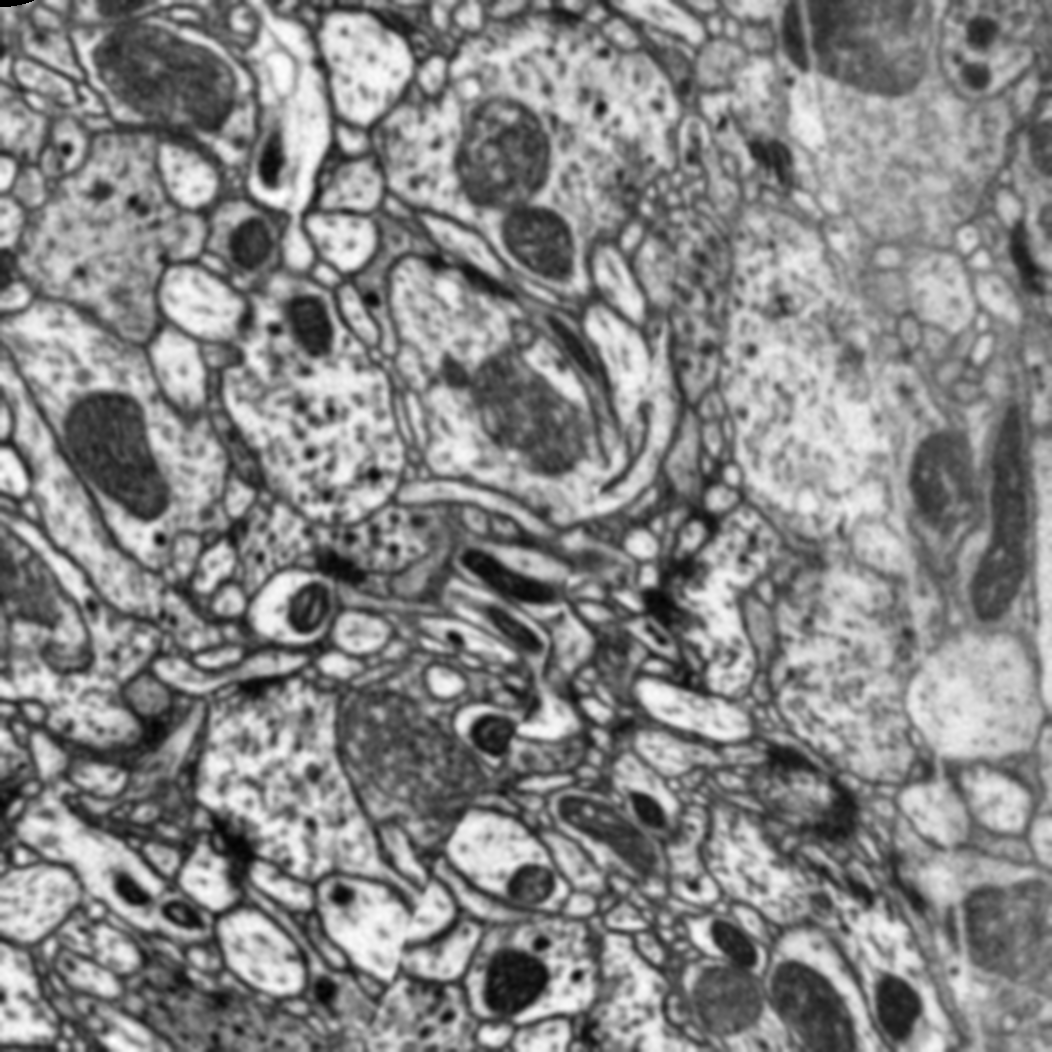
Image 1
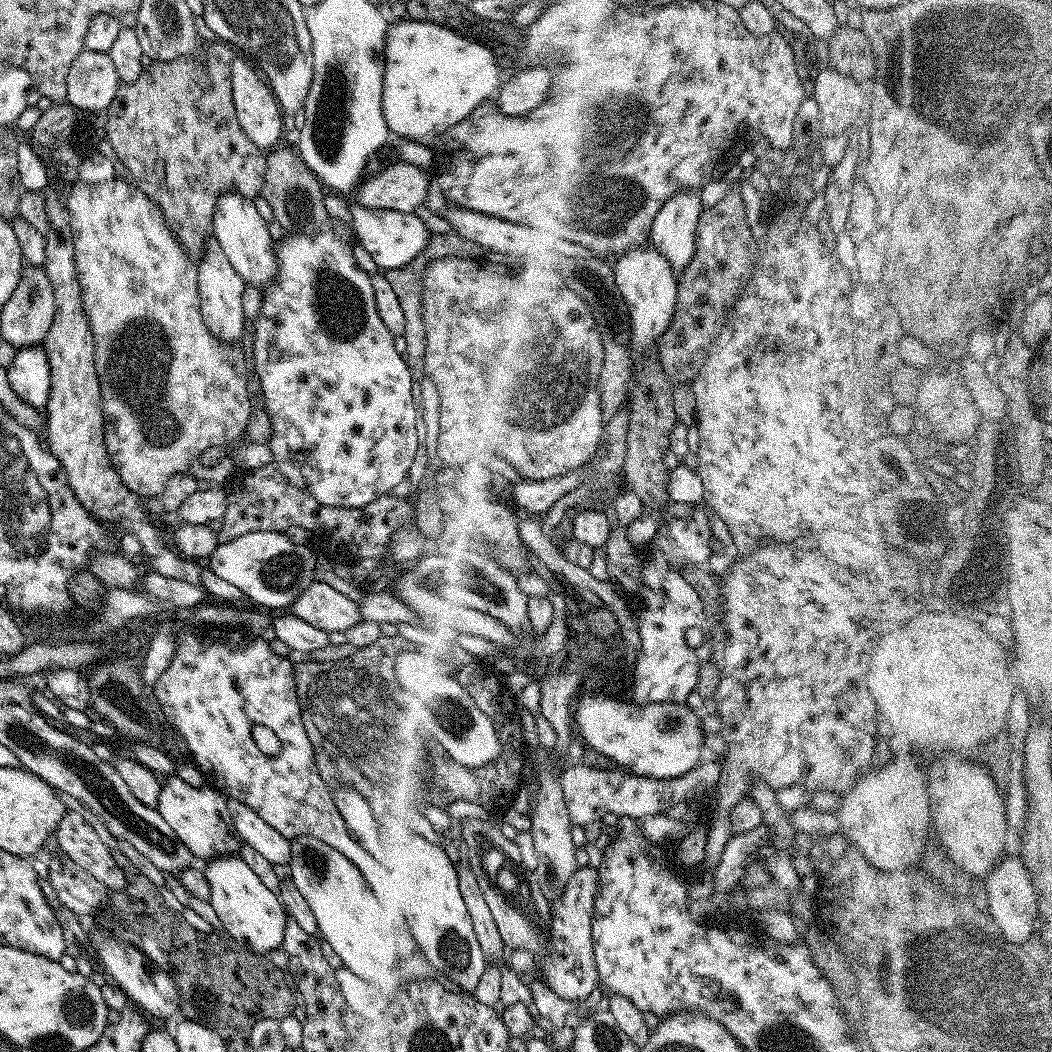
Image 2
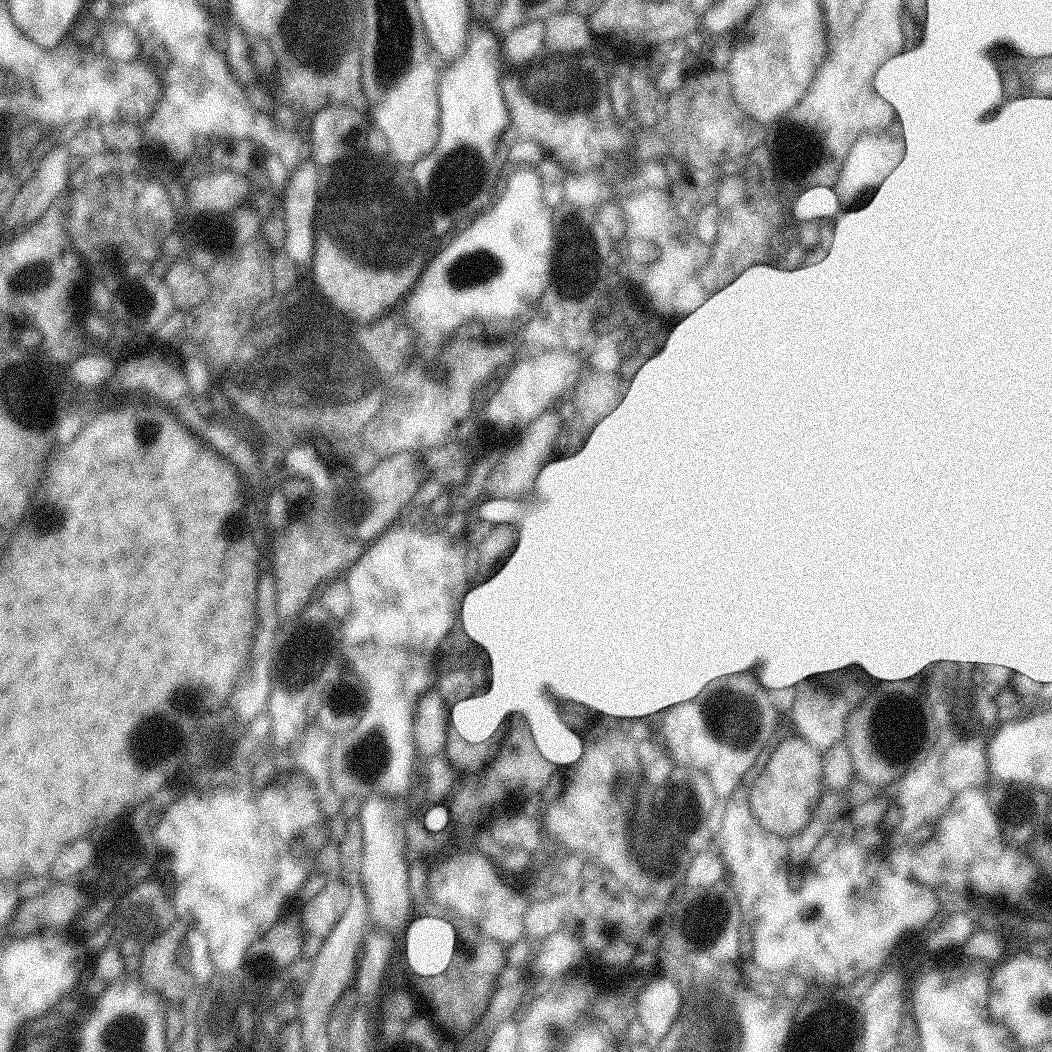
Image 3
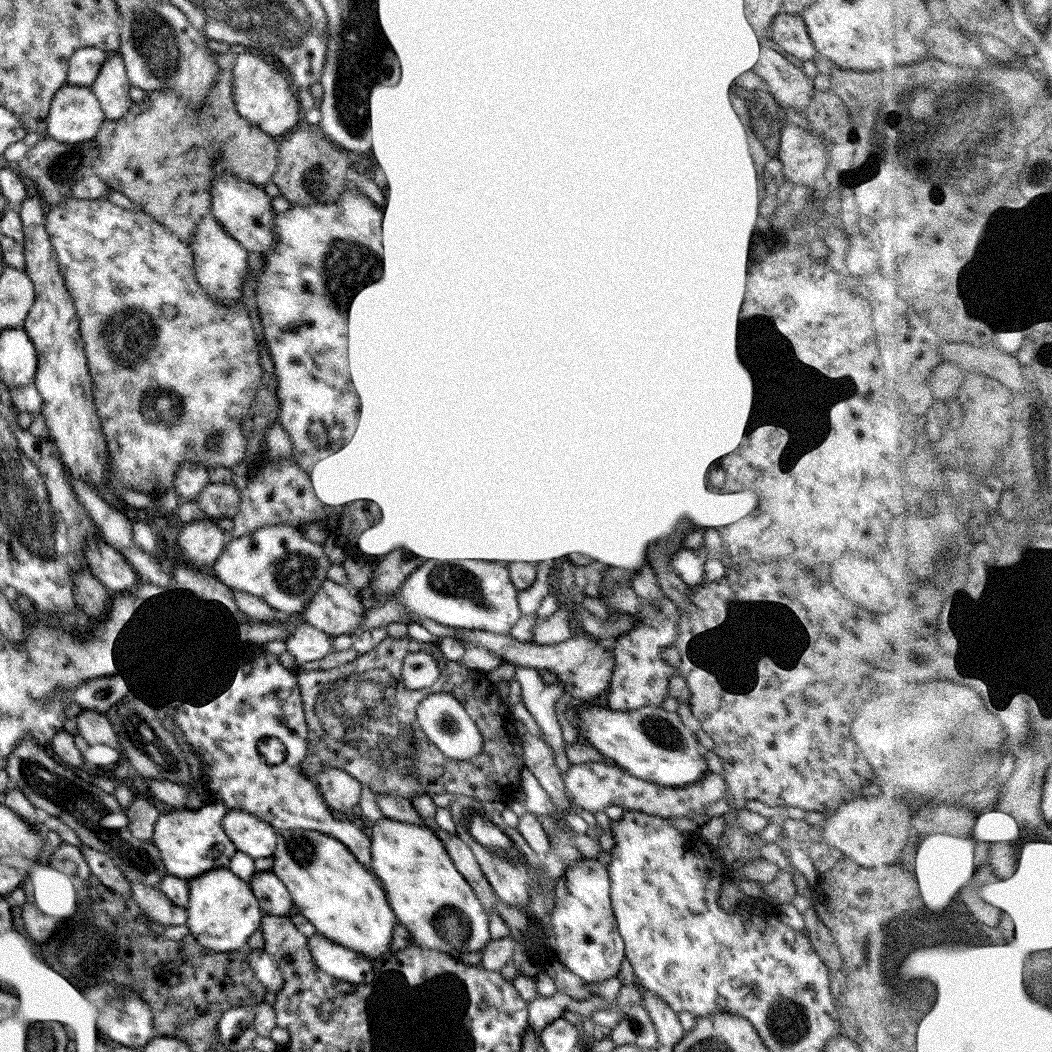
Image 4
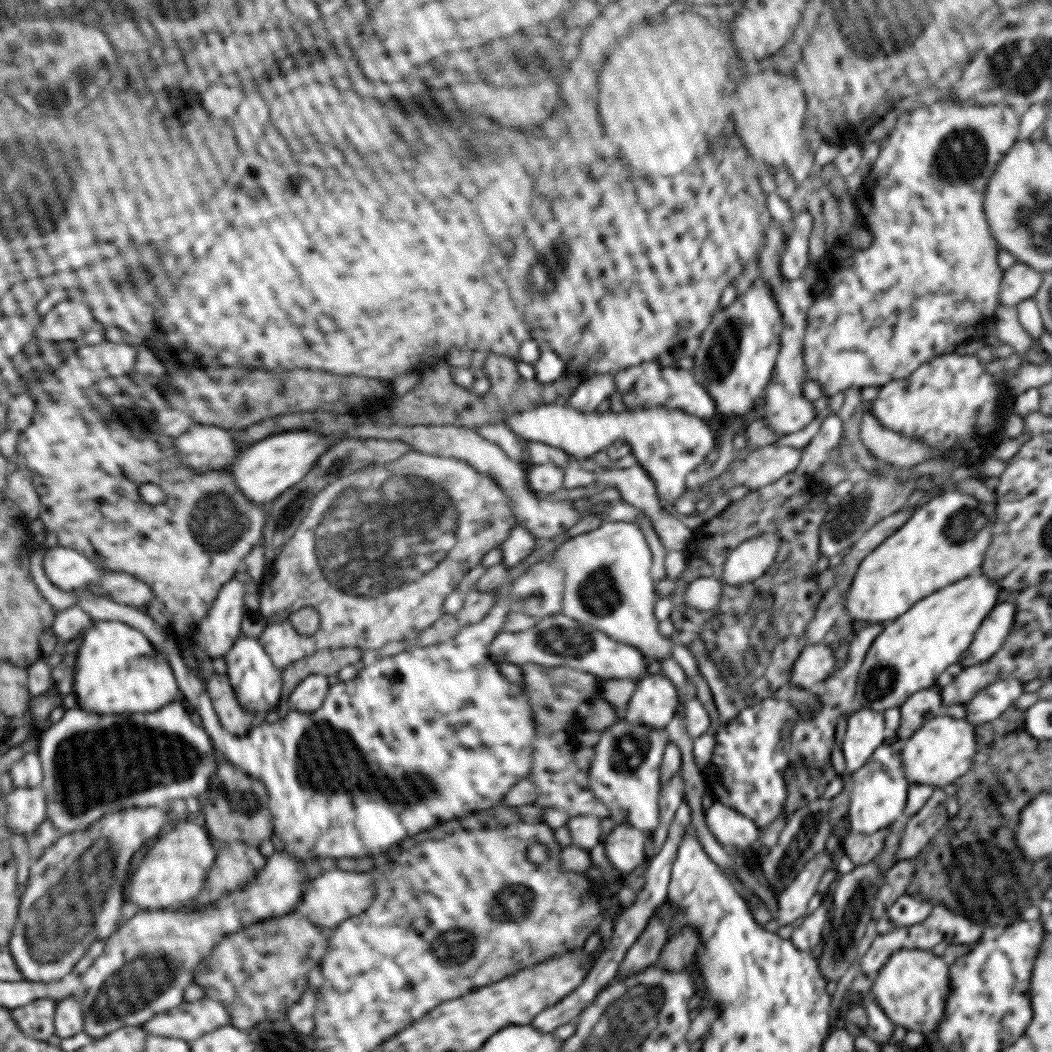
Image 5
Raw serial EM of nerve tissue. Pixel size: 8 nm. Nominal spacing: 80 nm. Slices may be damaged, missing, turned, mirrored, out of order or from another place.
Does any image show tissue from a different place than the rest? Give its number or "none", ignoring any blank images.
3

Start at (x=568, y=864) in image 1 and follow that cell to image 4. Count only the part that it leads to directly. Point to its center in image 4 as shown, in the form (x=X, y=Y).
(x=461, y=854)

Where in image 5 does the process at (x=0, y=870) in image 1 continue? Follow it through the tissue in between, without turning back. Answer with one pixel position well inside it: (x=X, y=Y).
(x=839, y=1046)

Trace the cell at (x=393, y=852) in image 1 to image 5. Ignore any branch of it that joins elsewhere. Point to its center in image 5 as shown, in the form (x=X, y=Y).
(x=815, y=663)

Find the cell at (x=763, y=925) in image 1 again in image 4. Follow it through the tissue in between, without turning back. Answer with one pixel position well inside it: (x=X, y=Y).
(x=670, y=1033)

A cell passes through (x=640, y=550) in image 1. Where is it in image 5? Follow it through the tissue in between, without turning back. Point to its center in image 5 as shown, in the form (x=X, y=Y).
(x=544, y=478)

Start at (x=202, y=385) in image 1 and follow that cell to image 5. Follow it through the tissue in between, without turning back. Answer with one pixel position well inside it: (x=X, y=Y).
(x=340, y=893)

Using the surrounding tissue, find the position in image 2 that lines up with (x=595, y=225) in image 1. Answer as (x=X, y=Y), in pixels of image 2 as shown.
(x=681, y=191)

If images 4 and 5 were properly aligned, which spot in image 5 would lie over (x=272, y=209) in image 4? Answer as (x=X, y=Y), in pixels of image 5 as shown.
(x=286, y=844)

